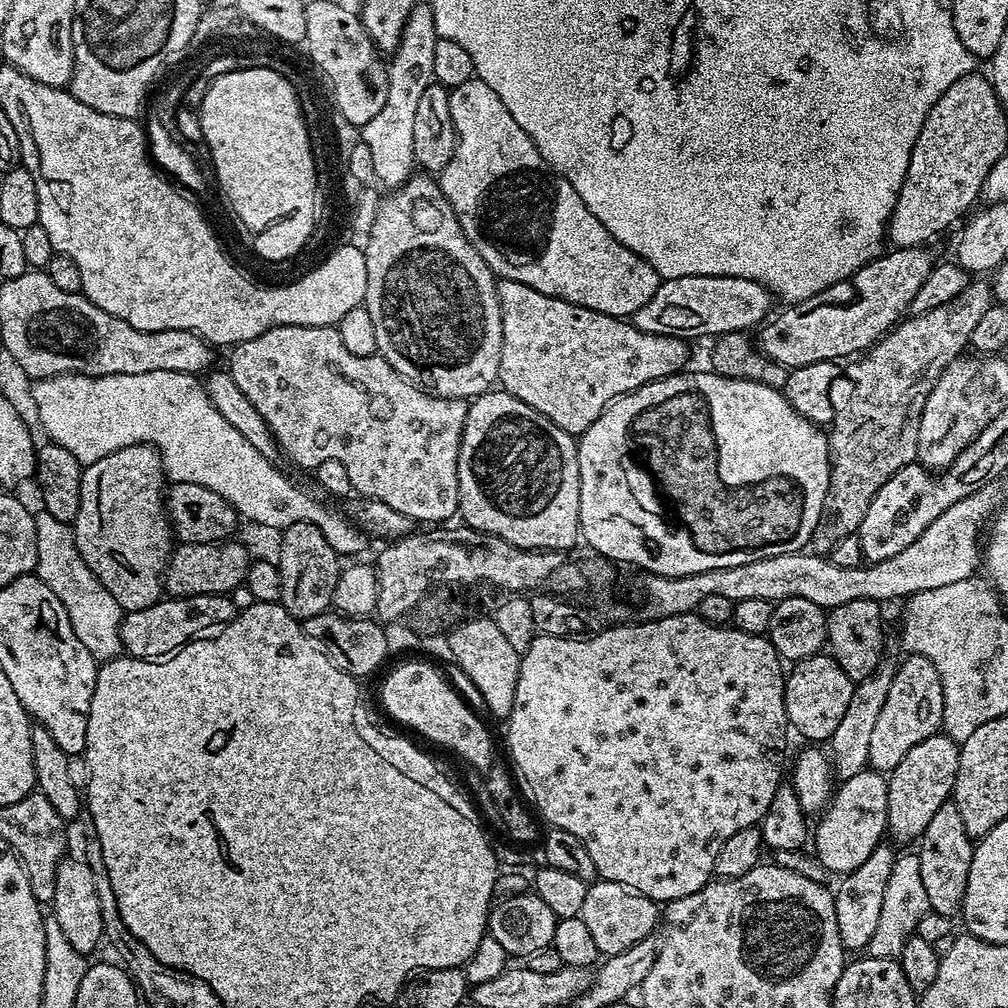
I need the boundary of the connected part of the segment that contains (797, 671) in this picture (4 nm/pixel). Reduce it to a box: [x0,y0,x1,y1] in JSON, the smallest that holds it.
[784,654,854,742]

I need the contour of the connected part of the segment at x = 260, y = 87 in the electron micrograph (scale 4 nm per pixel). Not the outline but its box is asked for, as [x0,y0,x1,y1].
[199,66,316,260]

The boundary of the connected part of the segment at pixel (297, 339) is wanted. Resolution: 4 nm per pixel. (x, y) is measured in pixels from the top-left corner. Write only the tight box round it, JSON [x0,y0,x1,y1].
[226,326,468,526]

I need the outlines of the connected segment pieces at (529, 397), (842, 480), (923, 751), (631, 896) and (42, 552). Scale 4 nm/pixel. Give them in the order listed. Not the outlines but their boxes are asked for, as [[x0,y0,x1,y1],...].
[[496,280,689,438],[810,278,993,555],[887,734,960,844],[580,879,658,957],[35,510,124,662]]

